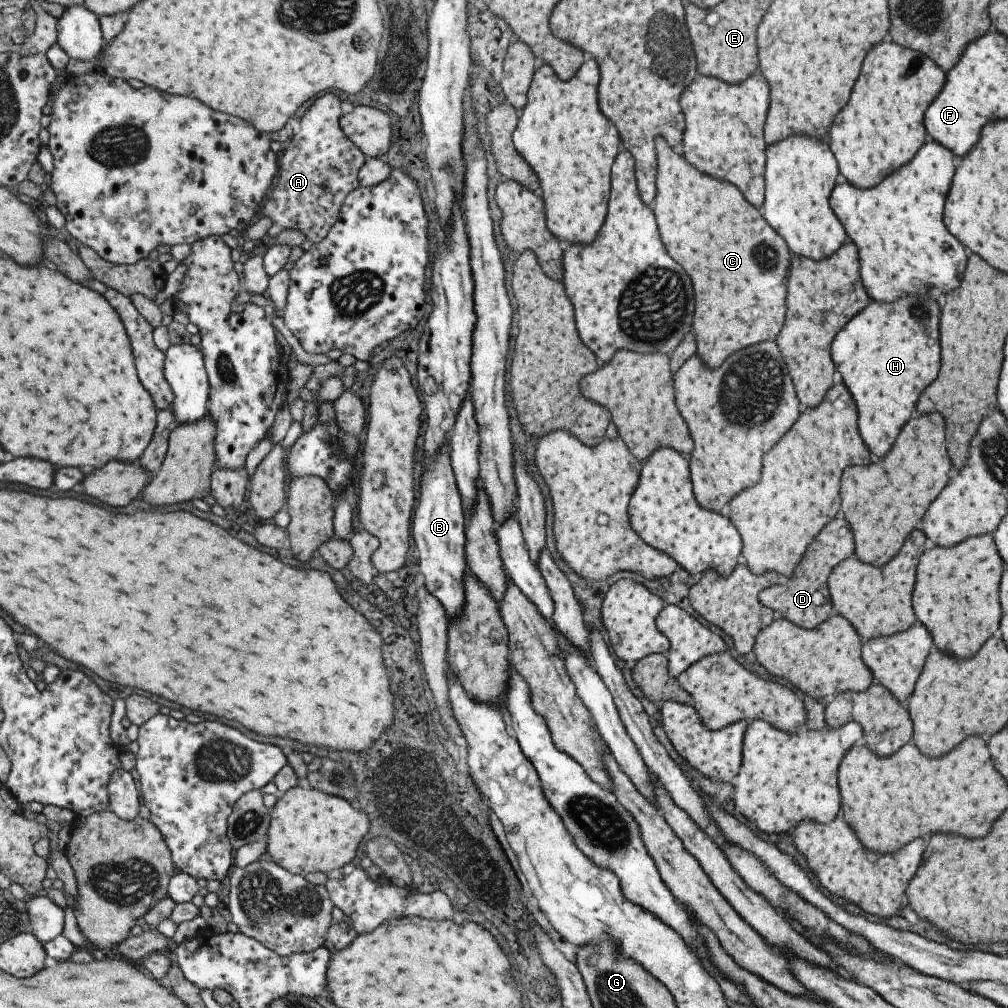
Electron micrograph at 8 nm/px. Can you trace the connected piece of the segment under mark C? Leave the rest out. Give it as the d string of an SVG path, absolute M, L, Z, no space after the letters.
M661 136L653 142L656 192L652 212L659 238L693 284L697 354L709 368L719 368L737 348L771 340L781 330L789 250L735 186L699 174Z

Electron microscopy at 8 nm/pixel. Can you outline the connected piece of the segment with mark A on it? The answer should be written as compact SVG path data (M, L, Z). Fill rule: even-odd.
M335 94L315 98L301 119L293 123L293 136L278 155L277 178L256 217L273 216L278 235L281 230L299 230L311 244L321 242L335 224L345 196L358 188L357 172L365 158L339 128L339 103Z

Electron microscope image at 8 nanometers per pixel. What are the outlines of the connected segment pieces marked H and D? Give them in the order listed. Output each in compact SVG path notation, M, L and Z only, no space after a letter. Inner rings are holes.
M915 295L889 304L871 300L831 341L830 357L836 376L853 394L857 404L859 436L869 452L879 458L891 448L899 428L909 420L919 394L937 376L937 318L937 304Z
M837 516L833 518L821 532L819 536L815 536L817 544L809 544L801 562L797 564L797 578L795 572L793 576L783 582L781 586L771 586L771 588L763 589L758 592L759 602L771 608L773 612L779 612L785 620L793 622L799 628L811 630L815 626L819 626L823 620L827 620L831 604L829 604L829 594L827 594L827 576L831 572L833 566L837 566L841 560L849 558L853 554L853 538L851 538L851 530L847 526L847 522Z

